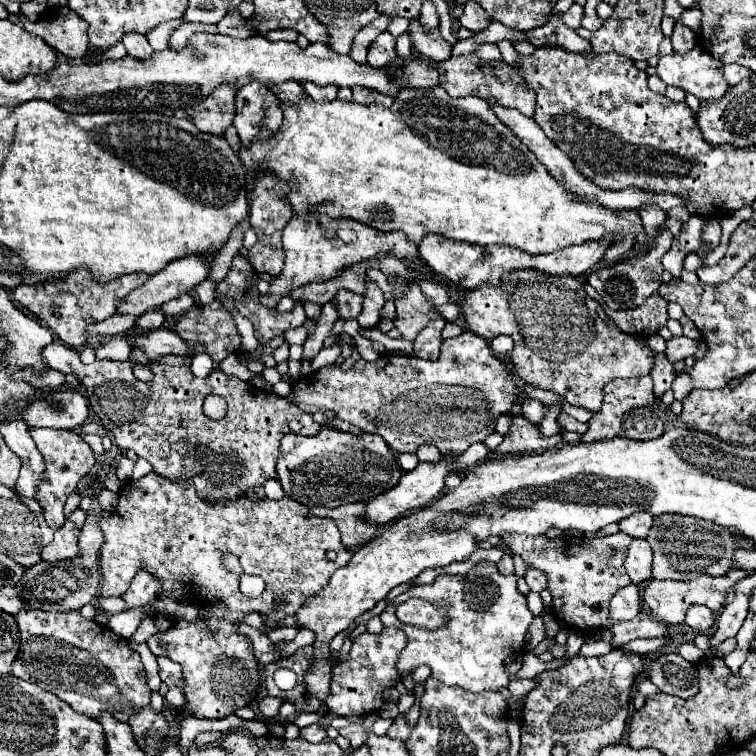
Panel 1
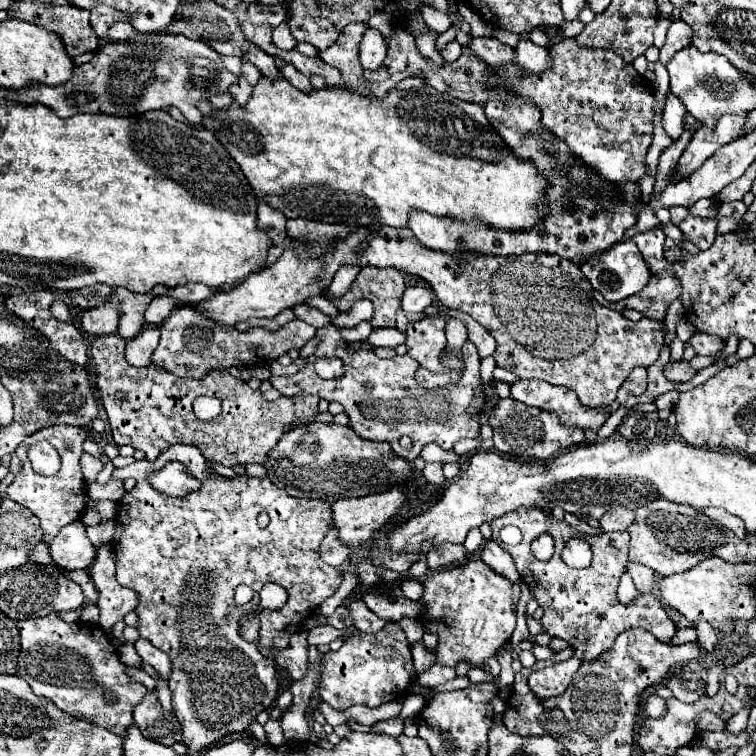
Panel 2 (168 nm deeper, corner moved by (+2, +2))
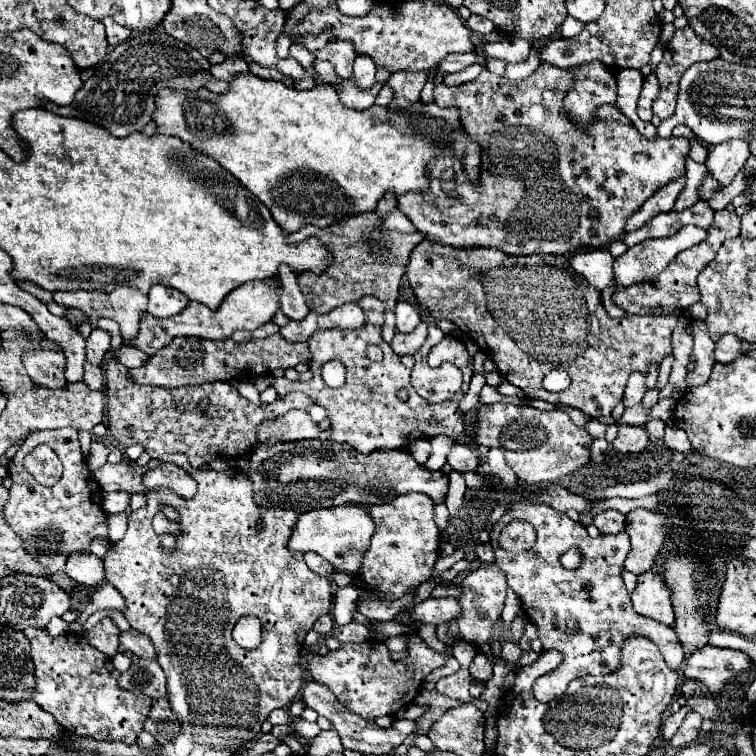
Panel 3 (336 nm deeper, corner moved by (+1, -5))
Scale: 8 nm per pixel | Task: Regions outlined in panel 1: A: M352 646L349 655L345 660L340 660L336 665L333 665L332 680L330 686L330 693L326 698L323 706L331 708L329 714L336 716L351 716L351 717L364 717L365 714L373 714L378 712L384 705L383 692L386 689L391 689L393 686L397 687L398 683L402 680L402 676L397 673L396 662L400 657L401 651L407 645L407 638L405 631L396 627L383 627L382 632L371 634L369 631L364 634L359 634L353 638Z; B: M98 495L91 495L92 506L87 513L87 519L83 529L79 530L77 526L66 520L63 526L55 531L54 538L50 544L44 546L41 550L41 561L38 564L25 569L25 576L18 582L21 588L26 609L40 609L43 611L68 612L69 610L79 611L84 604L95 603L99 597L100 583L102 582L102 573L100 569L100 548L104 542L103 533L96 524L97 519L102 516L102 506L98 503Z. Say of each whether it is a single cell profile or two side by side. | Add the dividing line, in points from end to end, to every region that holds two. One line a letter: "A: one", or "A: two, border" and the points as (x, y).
A: one
B: two, border (80, 530), (77, 539), (79, 551), (77, 555), (51, 562), (41, 561)

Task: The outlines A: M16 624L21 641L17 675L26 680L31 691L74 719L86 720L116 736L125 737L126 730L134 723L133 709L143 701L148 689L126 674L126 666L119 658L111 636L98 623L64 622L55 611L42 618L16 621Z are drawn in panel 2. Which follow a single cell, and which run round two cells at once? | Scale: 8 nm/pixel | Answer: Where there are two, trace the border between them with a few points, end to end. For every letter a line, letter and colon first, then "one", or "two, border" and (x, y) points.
A: one

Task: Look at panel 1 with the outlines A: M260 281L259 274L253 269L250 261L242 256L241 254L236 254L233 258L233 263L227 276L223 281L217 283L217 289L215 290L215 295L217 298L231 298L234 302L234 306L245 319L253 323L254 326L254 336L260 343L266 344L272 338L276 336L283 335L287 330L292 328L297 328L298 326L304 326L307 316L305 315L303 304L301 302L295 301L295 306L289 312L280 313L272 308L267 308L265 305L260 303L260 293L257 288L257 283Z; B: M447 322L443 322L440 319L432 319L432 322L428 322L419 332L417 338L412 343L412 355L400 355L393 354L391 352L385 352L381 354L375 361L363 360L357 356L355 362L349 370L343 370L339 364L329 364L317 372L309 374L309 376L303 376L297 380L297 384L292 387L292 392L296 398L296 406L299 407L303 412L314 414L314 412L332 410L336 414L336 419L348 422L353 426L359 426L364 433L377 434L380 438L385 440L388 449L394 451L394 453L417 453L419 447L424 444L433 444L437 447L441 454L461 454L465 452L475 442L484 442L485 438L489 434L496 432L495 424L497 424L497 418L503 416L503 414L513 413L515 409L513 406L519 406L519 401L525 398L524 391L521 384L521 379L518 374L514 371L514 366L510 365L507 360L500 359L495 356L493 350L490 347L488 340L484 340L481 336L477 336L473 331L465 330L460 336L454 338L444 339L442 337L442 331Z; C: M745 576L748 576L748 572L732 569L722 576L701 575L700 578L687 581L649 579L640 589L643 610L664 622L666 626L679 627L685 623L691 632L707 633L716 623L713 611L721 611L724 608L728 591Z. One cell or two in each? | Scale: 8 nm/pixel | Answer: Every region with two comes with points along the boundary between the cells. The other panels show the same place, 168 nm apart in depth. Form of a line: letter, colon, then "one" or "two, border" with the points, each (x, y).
A: one
B: two, border (444, 339), (441, 342), (439, 354), (434, 360), (412, 355)
C: two, border (712, 611), (704, 604), (692, 604), (685, 612), (684, 622)

